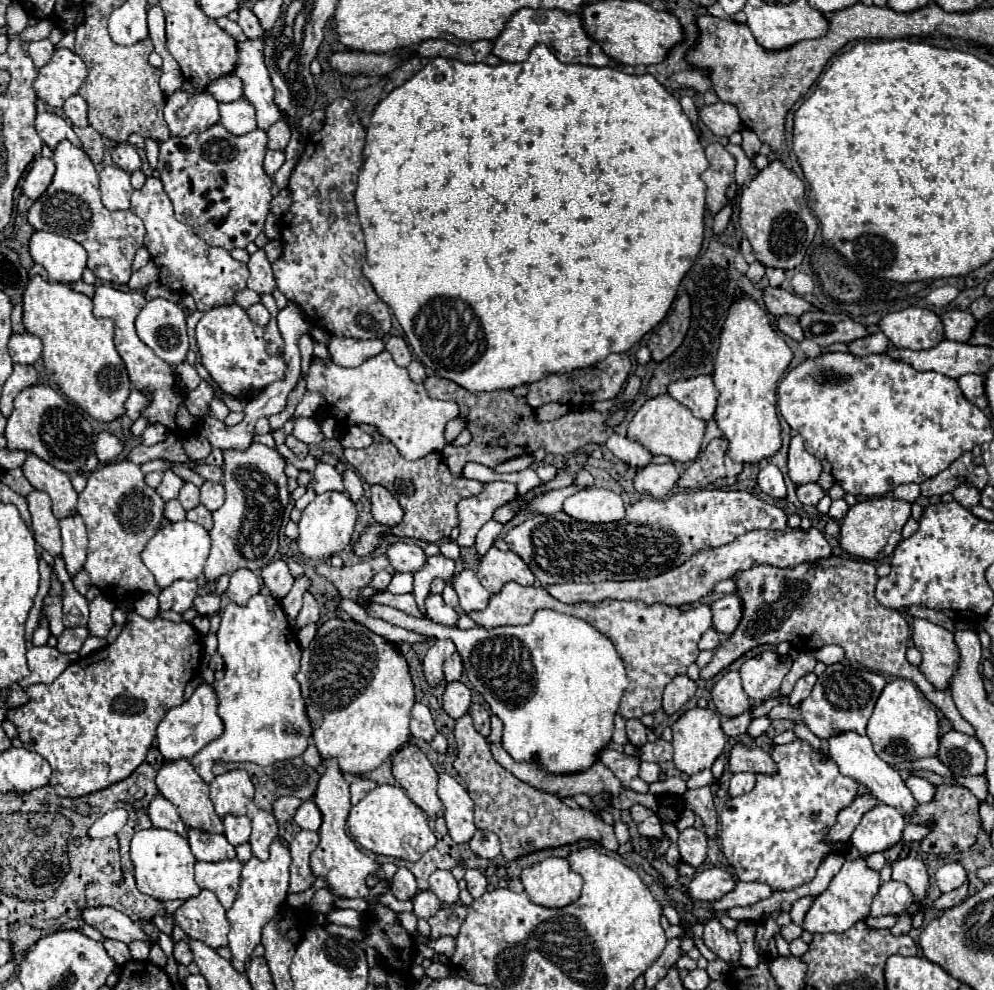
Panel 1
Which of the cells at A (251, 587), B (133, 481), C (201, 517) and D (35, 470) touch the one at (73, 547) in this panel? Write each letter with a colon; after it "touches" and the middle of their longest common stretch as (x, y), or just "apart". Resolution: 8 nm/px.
A: apart
B: touches (87, 537)
C: apart
D: touches (67, 516)

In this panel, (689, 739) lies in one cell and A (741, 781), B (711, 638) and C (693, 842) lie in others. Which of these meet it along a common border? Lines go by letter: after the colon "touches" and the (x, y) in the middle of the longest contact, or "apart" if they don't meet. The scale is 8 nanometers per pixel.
A: apart
B: apart
C: apart

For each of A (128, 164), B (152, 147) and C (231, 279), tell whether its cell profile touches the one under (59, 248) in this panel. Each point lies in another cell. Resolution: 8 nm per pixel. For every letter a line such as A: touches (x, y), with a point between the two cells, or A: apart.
A: apart
B: apart
C: apart

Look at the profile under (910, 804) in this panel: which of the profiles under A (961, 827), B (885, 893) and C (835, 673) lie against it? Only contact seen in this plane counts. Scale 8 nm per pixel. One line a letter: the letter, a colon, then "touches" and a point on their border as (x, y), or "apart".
A: touches (914, 811)
B: apart
C: touches (844, 732)

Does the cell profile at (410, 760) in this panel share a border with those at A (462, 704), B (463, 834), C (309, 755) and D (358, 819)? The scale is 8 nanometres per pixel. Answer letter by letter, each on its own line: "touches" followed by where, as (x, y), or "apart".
A: apart
B: touches (439, 796)
C: apart
D: touches (415, 803)

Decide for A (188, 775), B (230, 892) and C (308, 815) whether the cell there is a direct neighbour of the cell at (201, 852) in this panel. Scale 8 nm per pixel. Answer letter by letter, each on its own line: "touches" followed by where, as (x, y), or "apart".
A: touches (205, 831)
B: touches (216, 861)
C: apart

